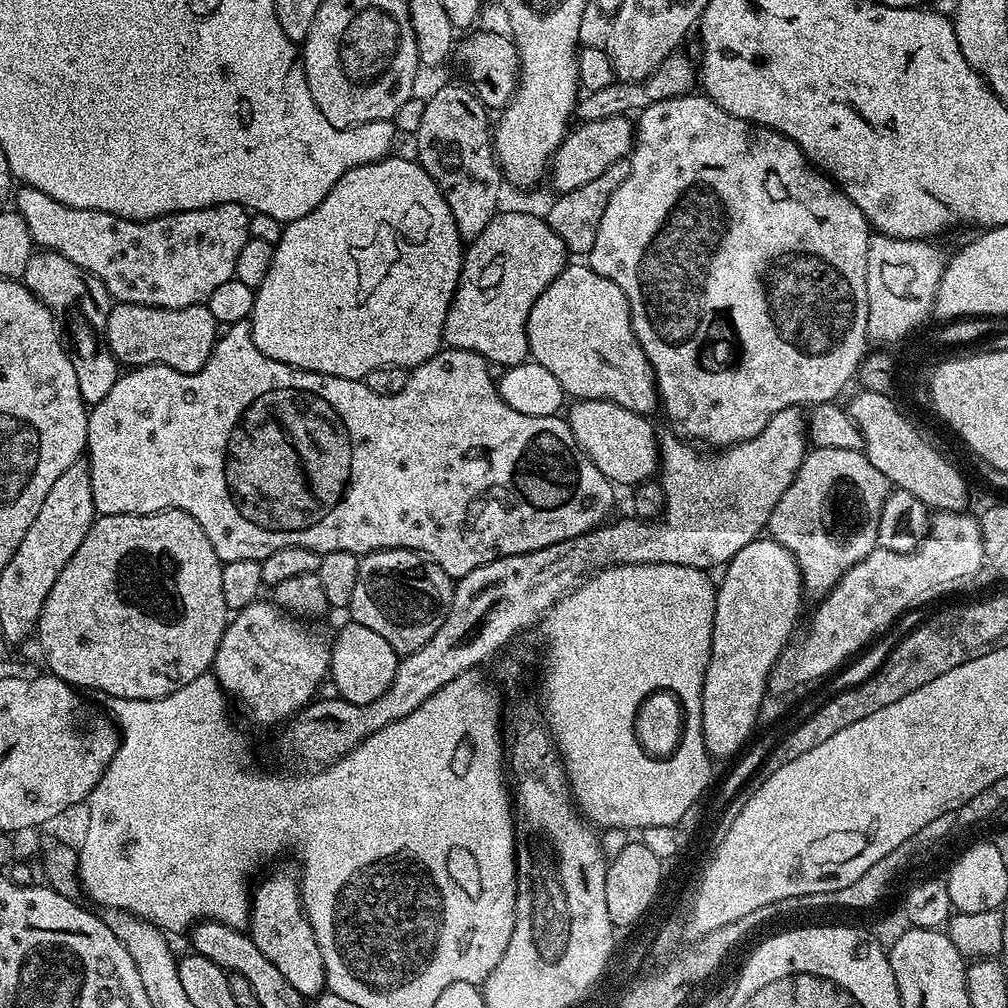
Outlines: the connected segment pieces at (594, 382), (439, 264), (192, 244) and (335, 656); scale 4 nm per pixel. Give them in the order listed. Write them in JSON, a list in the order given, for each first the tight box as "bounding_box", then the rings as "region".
[{"bounding_box":[526,263,658,416],"region":[[[576,263],[562,269],[530,310],[526,334],[531,359],[550,370],[569,397],[614,402],[648,416],[658,408],[656,375],[632,329],[626,294],[587,263]]]},{"bounding_box":[250,154,465,380],"region":[[[389,154],[378,162],[363,164],[342,174],[342,178],[338,178],[336,185],[330,190],[330,194],[326,194],[326,198],[322,198],[322,202],[318,202],[318,206],[314,206],[310,214],[284,225],[280,241],[274,245],[274,262],[270,262],[270,270],[266,273],[262,286],[255,289],[250,317],[254,346],[258,346],[258,350],[262,350],[266,358],[286,362],[307,372],[363,380],[366,374],[370,374],[370,370],[417,368],[419,364],[426,362],[433,354],[440,351],[444,339],[446,314],[448,307],[452,305],[460,281],[460,266],[464,263],[465,249],[462,247],[458,226],[454,222],[454,214],[450,214],[450,206],[446,198],[442,198],[434,178],[430,178],[430,174],[426,174],[424,167],[415,159],[403,160],[396,155]]]},{"bounding_box":[14,186,250,308],"region":[[[20,186],[14,192],[14,208],[22,214],[22,218],[26,218],[32,243],[37,249],[60,252],[70,258],[70,262],[93,272],[104,283],[113,301],[121,304],[181,308],[205,303],[222,282],[230,282],[235,277],[238,253],[250,238],[250,212],[240,204],[215,204],[209,208],[166,214],[153,220],[127,220],[102,210],[62,206],[62,202],[54,202],[50,194],[42,194],[42,190]]]},{"bounding_box":[330,622,398,704],"region":[[[355,622],[341,630],[330,644],[332,653],[332,667],[330,669],[330,684],[337,688],[339,699],[355,704],[374,702],[374,698],[386,694],[386,690],[396,677],[396,665],[398,657],[395,650],[386,642],[386,638],[374,634],[374,630],[368,629]]]}]

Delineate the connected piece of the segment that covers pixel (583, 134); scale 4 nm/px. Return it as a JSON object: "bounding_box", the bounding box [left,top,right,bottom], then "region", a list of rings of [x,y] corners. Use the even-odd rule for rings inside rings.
{"bounding_box":[550,115,634,194],"region":[[[627,115],[598,118],[598,122],[577,123],[552,155],[550,180],[552,176],[552,184],[557,188],[555,191],[563,194],[578,190],[578,186],[586,186],[586,182],[598,178],[598,174],[614,166],[614,162],[625,159],[631,153],[633,143],[634,124]]]}

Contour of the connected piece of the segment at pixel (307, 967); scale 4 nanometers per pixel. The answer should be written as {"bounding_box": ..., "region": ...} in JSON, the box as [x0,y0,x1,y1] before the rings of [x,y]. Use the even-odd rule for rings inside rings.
{"bounding_box":[250,872,326,998],"region":[[[276,872],[268,876],[260,885],[255,885],[250,896],[250,935],[254,946],[278,966],[290,986],[298,990],[305,998],[315,998],[325,991],[326,966],[322,962],[322,950],[316,941],[314,930],[304,912],[304,903],[300,901],[300,885],[295,875],[287,876]]]}

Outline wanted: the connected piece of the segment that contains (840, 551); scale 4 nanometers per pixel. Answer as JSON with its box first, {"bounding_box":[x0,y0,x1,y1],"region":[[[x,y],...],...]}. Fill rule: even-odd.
{"bounding_box":[767,448,890,598],"region":[[[812,448],[805,456],[794,482],[786,486],[786,494],[778,498],[774,514],[770,514],[767,535],[786,548],[797,560],[804,591],[810,597],[823,598],[862,558],[878,546],[878,526],[882,518],[882,506],[886,502],[890,485],[888,480],[870,462],[861,450],[830,450]]]}

